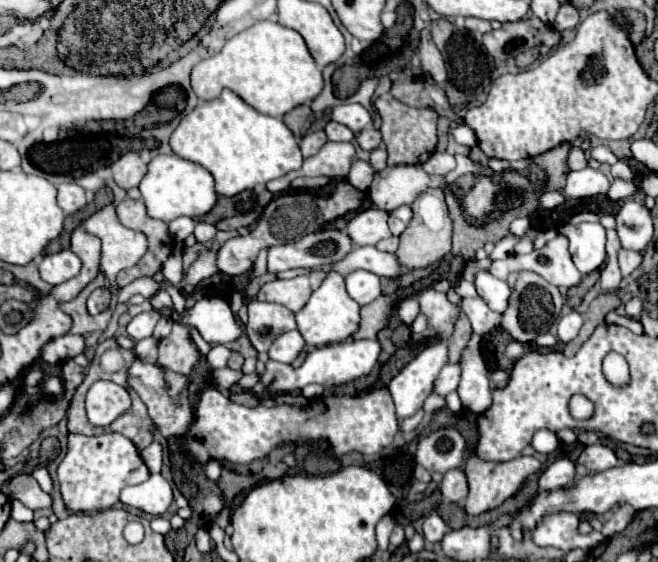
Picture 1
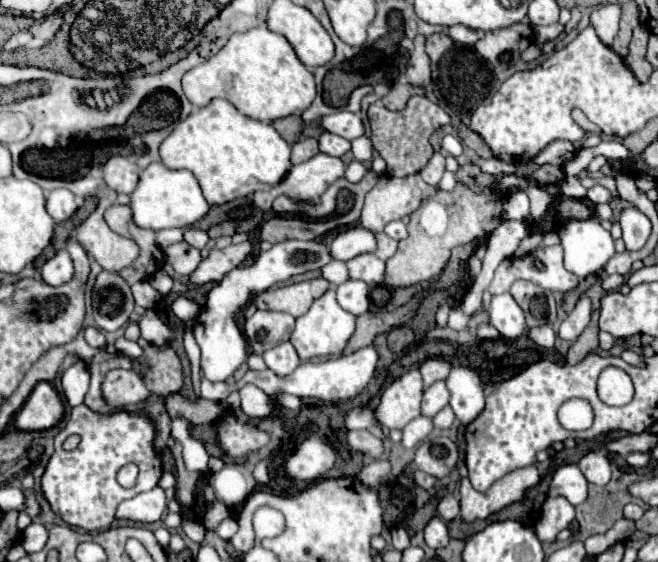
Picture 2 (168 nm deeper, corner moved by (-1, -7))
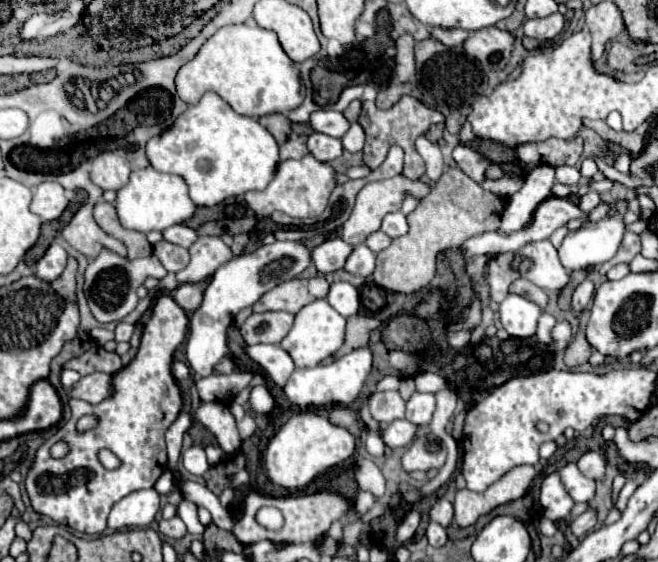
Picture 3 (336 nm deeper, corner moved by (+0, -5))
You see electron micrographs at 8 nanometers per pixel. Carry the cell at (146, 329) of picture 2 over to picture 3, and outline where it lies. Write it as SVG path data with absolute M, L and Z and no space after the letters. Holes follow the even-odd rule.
M161 295L155 301L151 319L145 323L137 357L113 375L115 393L111 399L105 399L99 405L81 399L69 401L71 419L39 447L35 463L25 479L31 505L37 513L43 513L59 525L67 525L75 531L99 535L107 529L107 515L119 499L155 485L159 475L167 469L165 431L181 411L181 391L171 373L171 363L173 351L185 341L185 333L185 311L169 295ZM83 415L97 417L97 425L79 435L75 423ZM57 441L69 445L69 453L63 459L53 459L49 453ZM101 449L113 451L123 461L117 473L109 473L101 465L97 457Z

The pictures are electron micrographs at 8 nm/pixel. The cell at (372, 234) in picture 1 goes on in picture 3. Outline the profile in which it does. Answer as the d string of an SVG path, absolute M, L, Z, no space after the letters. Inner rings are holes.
M341 237L327 239L325 243L321 243L311 251L313 265L317 267L319 273L333 273L337 269L343 269L351 251L353 251L353 245L345 243Z

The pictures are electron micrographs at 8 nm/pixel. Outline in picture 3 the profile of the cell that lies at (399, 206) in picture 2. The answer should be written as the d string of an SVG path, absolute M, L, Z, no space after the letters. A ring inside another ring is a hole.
M395 175L391 179L385 179L385 181L373 181L373 183L367 183L359 195L357 195L357 201L355 201L355 209L351 213L351 217L345 221L343 225L343 239L347 239L347 243L351 245L359 245L367 239L367 235L379 231L381 227L381 221L387 213L391 211L399 211L401 209L401 203L407 195L413 195L417 201L421 201L423 197L427 197L431 193L431 185L423 183L421 179L409 179L405 175Z

